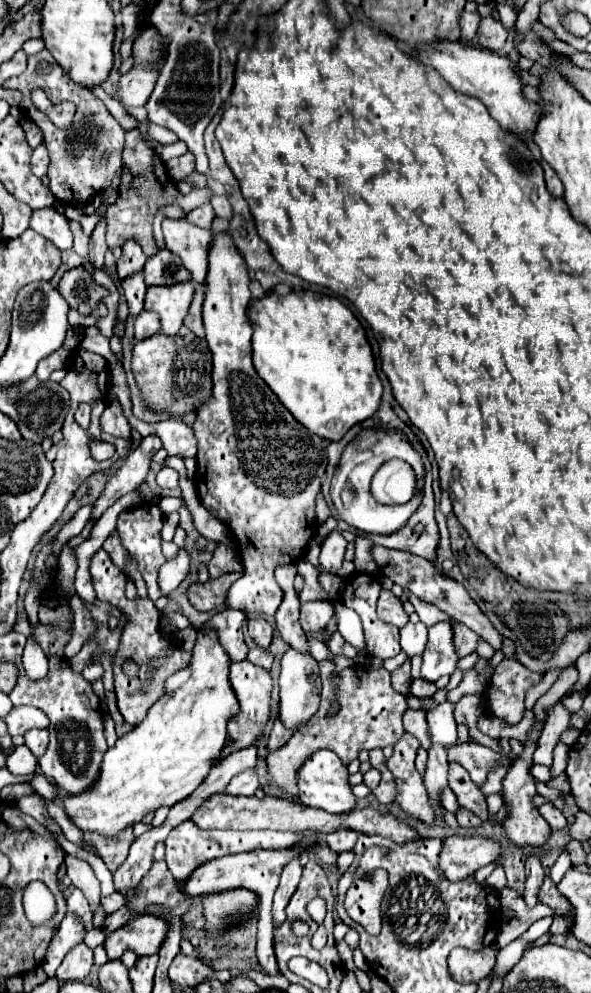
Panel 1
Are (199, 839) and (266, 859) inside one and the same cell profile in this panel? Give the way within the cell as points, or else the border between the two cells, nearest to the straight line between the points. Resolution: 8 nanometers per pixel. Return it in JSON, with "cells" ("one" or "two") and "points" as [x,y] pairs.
{"cells":"two","points":[[177,883],[188,879],[188,876],[191,876],[191,873],[200,867],[200,864],[208,863],[208,860],[257,849],[290,849]]}

